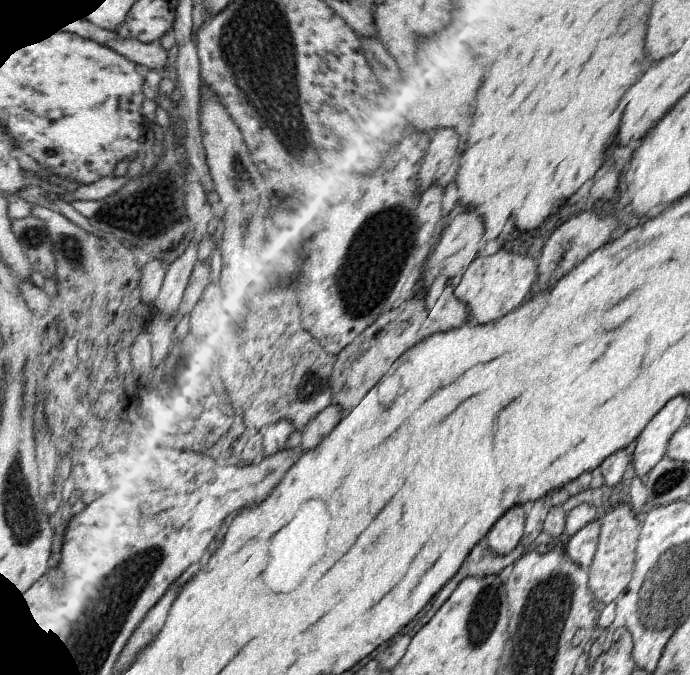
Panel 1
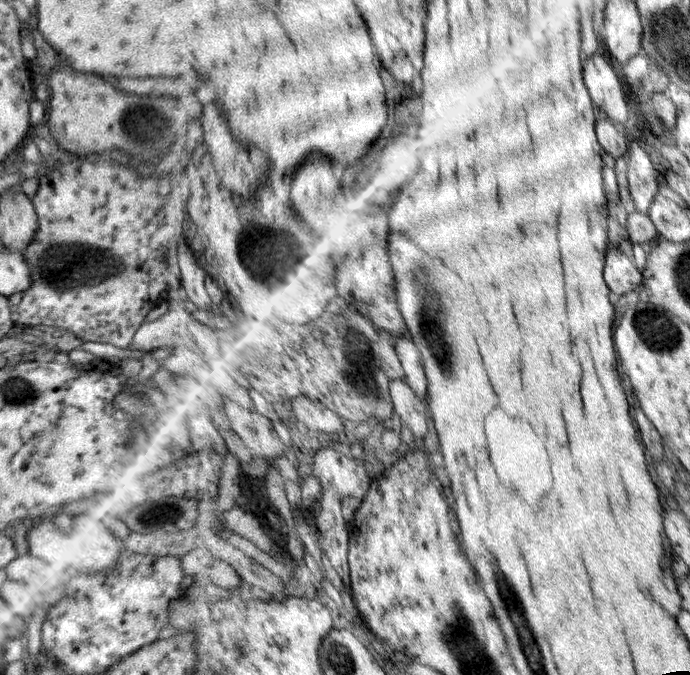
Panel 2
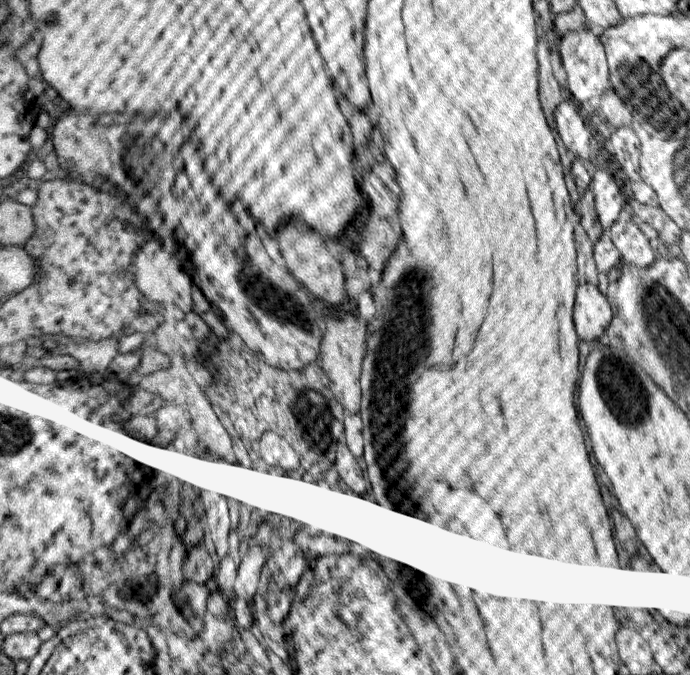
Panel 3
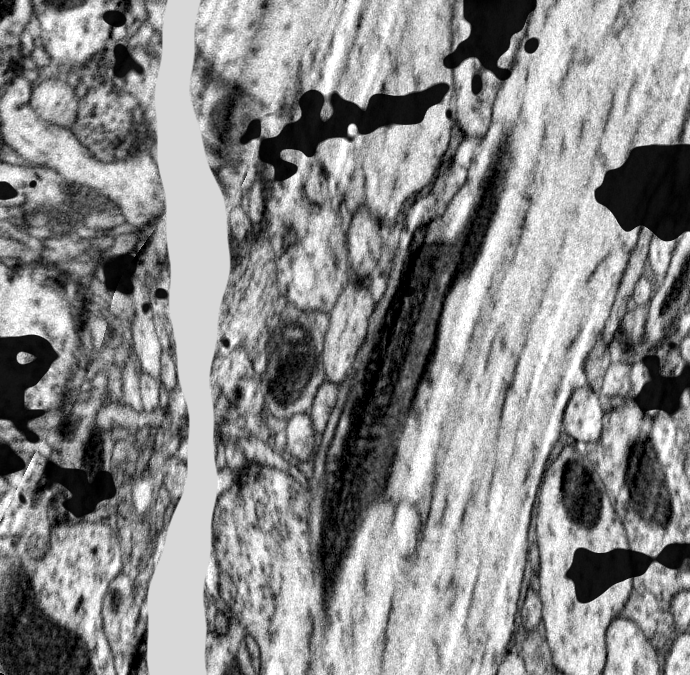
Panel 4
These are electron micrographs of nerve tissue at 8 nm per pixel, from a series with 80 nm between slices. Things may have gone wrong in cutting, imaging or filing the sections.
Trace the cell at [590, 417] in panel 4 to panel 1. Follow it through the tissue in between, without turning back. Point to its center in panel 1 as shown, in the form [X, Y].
[508, 535]

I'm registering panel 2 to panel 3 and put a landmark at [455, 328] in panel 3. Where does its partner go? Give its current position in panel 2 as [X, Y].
[474, 240]

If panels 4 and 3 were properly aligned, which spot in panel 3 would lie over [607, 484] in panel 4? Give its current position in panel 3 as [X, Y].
[638, 359]

